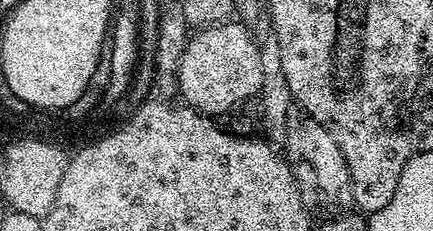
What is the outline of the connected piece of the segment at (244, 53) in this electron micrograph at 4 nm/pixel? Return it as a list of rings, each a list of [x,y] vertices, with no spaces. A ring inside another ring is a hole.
[[[236,20],[208,24],[197,30],[200,31],[189,37],[180,57],[180,71],[176,73],[179,97],[193,110],[209,116],[222,116],[227,110],[243,107],[247,98],[255,99],[262,88],[262,60],[257,39],[252,39],[251,32]]]

